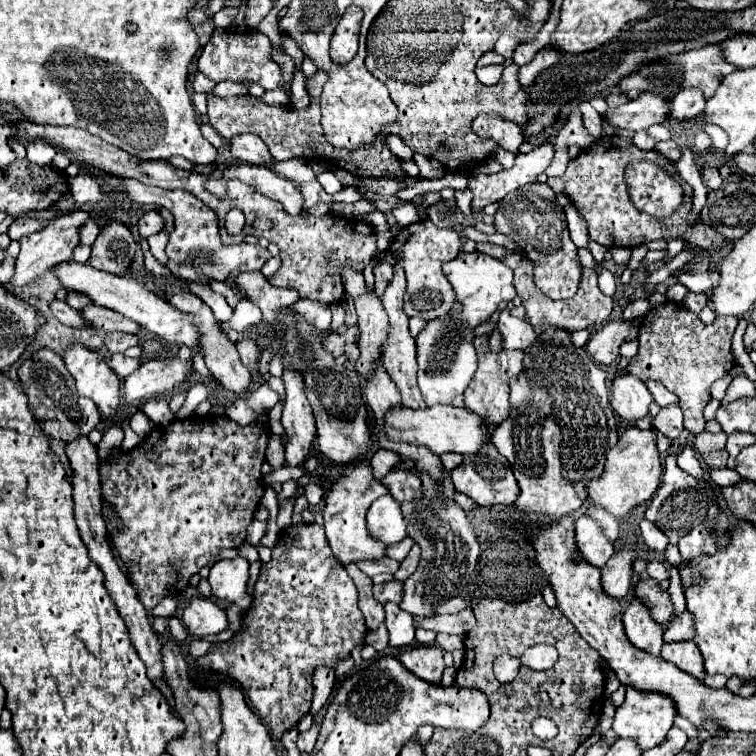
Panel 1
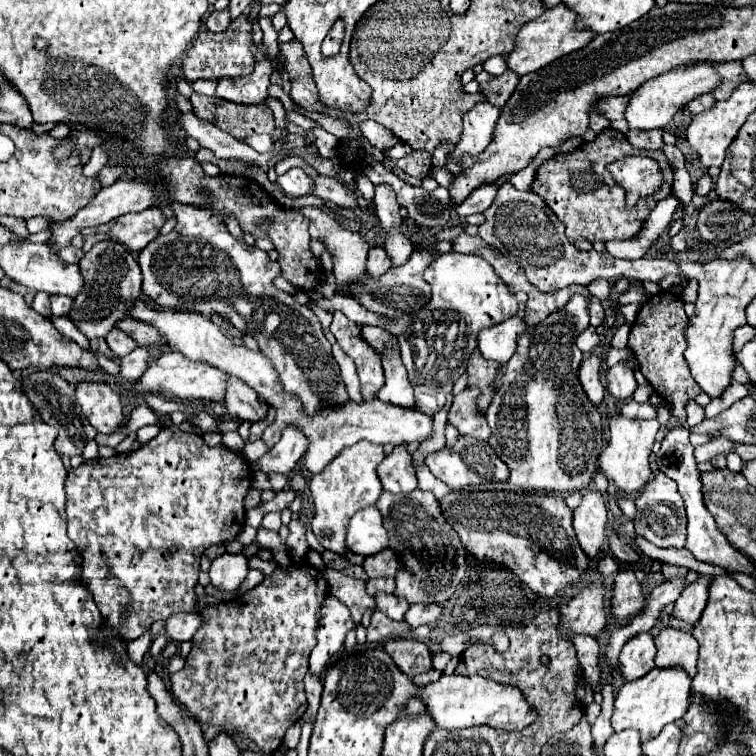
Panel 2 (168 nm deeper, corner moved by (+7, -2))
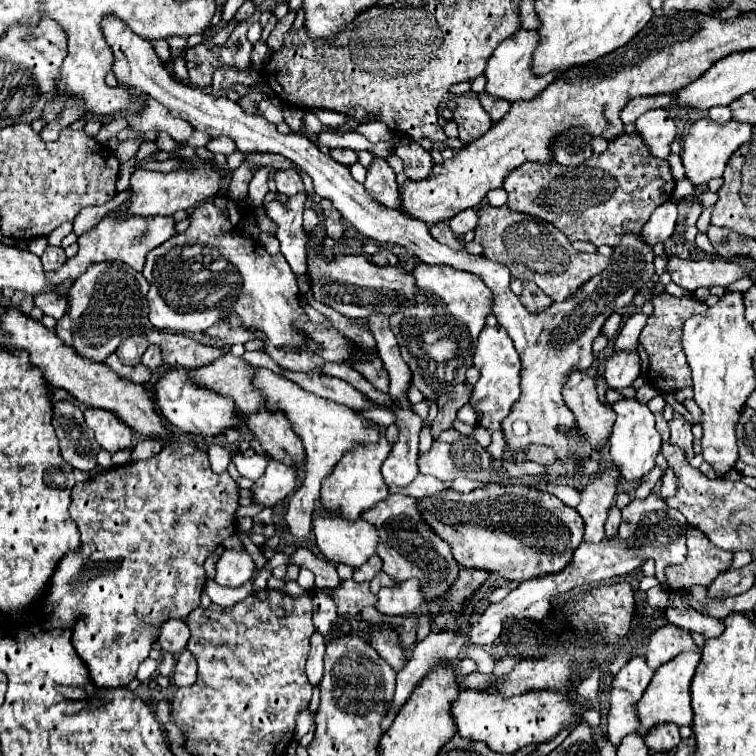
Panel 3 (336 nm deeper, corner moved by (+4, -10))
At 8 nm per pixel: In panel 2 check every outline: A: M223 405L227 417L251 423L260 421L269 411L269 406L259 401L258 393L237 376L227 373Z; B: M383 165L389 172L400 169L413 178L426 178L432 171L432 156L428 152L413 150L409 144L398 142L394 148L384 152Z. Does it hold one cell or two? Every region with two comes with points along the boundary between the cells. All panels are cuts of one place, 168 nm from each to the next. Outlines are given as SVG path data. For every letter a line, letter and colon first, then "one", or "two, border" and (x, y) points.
A: one
B: two, border (414, 150), (398, 159), (385, 156)

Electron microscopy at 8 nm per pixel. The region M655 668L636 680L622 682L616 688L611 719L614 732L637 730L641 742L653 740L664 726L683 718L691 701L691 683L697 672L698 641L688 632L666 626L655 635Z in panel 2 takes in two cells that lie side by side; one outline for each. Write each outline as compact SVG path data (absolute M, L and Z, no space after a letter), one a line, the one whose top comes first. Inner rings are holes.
M666 626L655 635L655 643L655 667L680 667L689 678L694 678L697 672L699 644L690 633Z
M655 667L641 678L622 682L624 686L616 688L612 729L615 733L626 729L637 730L641 742L653 740L664 726L684 717L691 704L691 683L692 679L680 667Z

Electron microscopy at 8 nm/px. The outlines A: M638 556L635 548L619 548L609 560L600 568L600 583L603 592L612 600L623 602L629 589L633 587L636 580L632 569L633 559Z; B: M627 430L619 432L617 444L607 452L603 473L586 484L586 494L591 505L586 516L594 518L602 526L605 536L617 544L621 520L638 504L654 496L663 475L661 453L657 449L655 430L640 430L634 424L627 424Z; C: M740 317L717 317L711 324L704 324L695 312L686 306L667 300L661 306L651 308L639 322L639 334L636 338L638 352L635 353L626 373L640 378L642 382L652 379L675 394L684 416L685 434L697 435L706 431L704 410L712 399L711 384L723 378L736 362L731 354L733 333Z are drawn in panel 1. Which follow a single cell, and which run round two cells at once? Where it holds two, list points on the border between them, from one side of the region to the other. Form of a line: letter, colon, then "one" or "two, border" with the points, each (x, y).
A: one
B: two, border (591, 506), (601, 506), (620, 520)
C: one

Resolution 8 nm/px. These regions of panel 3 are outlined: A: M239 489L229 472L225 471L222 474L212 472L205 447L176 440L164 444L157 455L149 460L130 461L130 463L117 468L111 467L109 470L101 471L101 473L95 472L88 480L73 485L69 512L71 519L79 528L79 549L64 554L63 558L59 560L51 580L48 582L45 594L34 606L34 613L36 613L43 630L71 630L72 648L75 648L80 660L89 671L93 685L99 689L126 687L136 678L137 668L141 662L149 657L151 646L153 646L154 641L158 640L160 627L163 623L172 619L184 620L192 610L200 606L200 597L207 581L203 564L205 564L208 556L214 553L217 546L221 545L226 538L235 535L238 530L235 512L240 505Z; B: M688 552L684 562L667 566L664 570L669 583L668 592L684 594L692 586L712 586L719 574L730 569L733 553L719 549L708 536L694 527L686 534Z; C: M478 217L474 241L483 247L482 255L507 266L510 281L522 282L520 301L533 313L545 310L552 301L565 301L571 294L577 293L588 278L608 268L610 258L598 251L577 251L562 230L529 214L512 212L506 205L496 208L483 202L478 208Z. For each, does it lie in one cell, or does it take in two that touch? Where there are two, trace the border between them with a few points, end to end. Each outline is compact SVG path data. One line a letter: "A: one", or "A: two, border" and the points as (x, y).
A: one
B: one
C: two, border (522, 282), (524, 280), (532, 281), (551, 301)

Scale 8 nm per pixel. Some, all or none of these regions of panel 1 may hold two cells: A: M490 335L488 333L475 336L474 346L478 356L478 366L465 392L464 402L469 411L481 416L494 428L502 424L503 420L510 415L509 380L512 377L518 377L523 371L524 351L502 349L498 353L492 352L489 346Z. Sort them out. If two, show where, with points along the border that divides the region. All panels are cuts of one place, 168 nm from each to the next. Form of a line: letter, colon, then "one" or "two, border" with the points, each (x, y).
A: one

